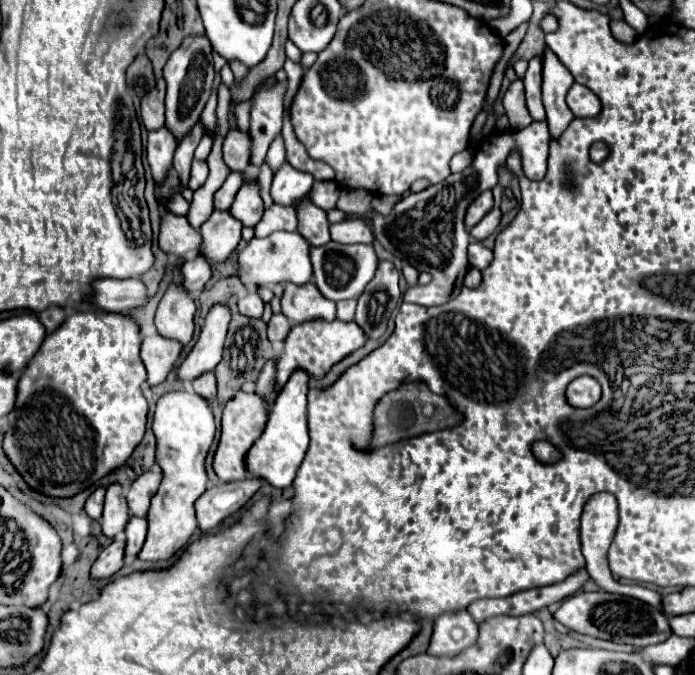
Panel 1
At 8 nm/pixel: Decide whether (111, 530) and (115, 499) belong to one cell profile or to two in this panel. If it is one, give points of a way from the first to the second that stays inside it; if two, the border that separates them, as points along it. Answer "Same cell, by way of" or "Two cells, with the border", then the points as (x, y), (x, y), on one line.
Same cell, by way of (107, 515)

